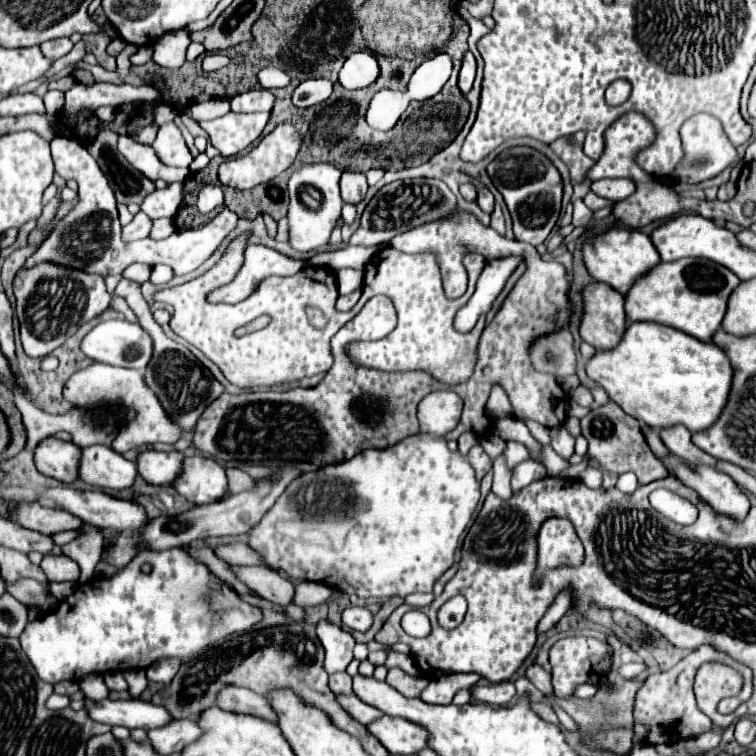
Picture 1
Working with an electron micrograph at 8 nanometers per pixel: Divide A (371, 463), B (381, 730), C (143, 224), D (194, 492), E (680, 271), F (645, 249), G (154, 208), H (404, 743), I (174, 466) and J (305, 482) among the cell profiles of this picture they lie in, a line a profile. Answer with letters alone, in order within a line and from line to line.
A J
B H
C
D
E
F
G
I

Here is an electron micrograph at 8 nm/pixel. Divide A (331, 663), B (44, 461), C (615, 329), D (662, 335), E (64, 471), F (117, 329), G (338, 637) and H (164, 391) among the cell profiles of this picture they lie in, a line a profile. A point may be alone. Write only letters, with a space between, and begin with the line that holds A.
A G
B E
C
D
F
H

